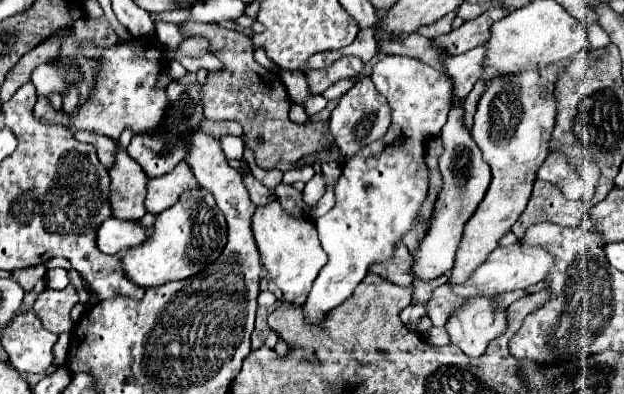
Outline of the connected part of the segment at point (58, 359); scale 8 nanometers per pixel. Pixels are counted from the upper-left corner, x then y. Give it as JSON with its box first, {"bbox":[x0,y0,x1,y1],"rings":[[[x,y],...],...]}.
{"bbox":[53,333,71,366],"rings":[[[62,333],[53,348],[53,365],[63,366],[67,363],[69,355],[69,343],[71,343],[71,333]]]}

